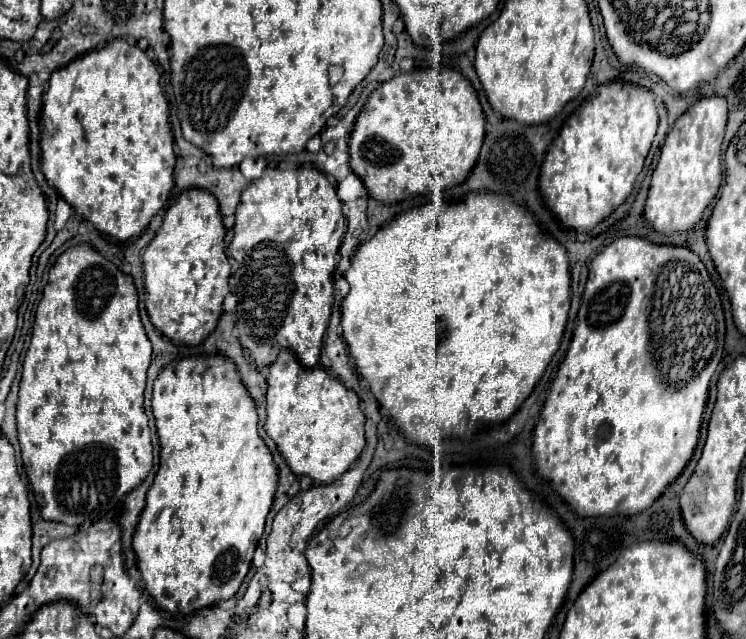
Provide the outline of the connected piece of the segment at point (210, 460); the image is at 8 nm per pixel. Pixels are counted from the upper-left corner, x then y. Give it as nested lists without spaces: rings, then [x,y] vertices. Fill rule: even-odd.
[[[224,354],[186,356],[170,362],[154,380],[152,412],[160,440],[160,468],[146,492],[146,506],[132,546],[138,556],[142,584],[156,604],[170,612],[190,614],[238,592],[274,502],[278,466],[258,434],[256,402],[246,392],[234,362]]]

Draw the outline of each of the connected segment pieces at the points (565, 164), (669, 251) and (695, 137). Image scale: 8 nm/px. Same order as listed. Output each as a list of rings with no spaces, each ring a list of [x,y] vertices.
[[[612,80],[596,88],[596,96],[588,96],[582,106],[569,116],[556,140],[550,144],[542,172],[540,172],[540,194],[548,208],[562,220],[566,228],[592,230],[602,222],[614,208],[618,208],[632,192],[636,176],[640,174],[650,144],[658,128],[658,110],[654,104],[652,90],[640,84]]]
[[[620,236],[610,246],[600,250],[590,262],[590,276],[582,294],[582,304],[576,318],[576,330],[566,352],[564,362],[558,368],[558,374],[550,386],[550,394],[544,402],[542,416],[534,428],[534,460],[538,474],[548,478],[554,490],[580,514],[580,516],[614,516],[626,514],[632,516],[648,508],[664,488],[684,470],[688,460],[694,454],[698,444],[700,424],[704,406],[708,400],[708,384],[712,374],[716,372],[722,360],[724,346],[724,306],[716,284],[712,282],[708,268],[700,260],[700,256],[688,246],[670,246],[670,244],[652,244],[640,236]]]
[[[724,96],[698,98],[672,126],[654,168],[650,192],[644,208],[646,220],[658,232],[686,232],[714,200],[722,182],[722,140],[728,122],[728,104]]]

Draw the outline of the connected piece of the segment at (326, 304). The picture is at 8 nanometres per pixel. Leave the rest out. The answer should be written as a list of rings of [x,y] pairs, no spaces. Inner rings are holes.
[[[298,166],[298,168],[290,168],[290,170],[280,170],[280,168],[264,168],[262,176],[258,180],[252,180],[248,184],[248,188],[242,192],[242,204],[238,206],[236,210],[236,224],[234,224],[234,240],[230,244],[230,254],[236,262],[236,270],[232,274],[232,280],[234,280],[234,286],[236,286],[236,292],[238,292],[238,308],[236,308],[236,330],[238,330],[238,338],[240,338],[240,344],[244,346],[244,350],[248,352],[250,360],[254,364],[258,364],[260,368],[262,366],[270,366],[280,348],[288,348],[296,354],[298,360],[304,362],[304,366],[316,366],[318,364],[318,356],[320,356],[320,348],[322,348],[322,336],[328,328],[328,320],[330,320],[330,308],[332,308],[332,300],[334,300],[334,270],[336,270],[336,262],[338,262],[338,248],[340,248],[340,242],[342,242],[342,236],[346,232],[346,220],[344,220],[344,214],[342,214],[342,202],[336,194],[336,188],[334,184],[328,180],[328,176],[314,168],[314,166]]]

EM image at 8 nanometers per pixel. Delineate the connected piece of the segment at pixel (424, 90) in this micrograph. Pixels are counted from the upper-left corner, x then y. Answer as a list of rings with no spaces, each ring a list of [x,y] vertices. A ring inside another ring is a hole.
[[[444,65],[416,68],[396,74],[370,94],[370,100],[364,104],[352,130],[350,164],[352,170],[366,182],[364,186],[368,188],[370,196],[384,204],[394,204],[424,192],[440,194],[444,188],[452,188],[466,180],[480,154],[484,132],[486,118],[478,94],[460,70]]]

